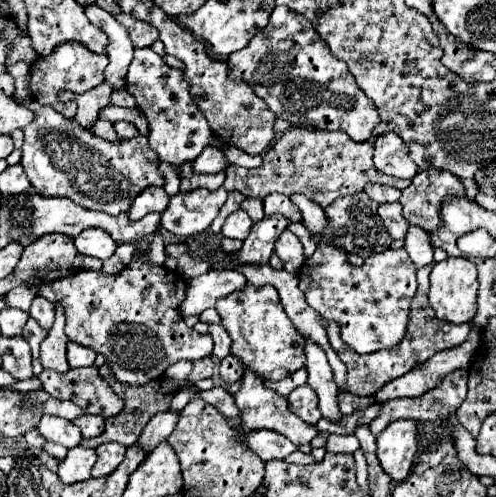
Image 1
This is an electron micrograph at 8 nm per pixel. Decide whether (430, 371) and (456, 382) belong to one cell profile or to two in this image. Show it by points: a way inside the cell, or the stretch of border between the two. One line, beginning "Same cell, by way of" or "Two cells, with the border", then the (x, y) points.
Two cells, with the border (383, 404), (397, 398), (424, 396), (424, 393), (437, 387), (444, 380), (444, 377), (447, 377), (450, 373), (455, 373), (458, 369), (467, 370)

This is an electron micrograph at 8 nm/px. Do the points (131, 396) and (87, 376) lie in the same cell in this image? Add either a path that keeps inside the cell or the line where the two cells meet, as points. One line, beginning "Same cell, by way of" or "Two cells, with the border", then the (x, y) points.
Two cells, with the border (99, 369), (99, 374), (121, 399), (121, 402), (124, 402), (120, 413), (115, 417), (105, 418)

